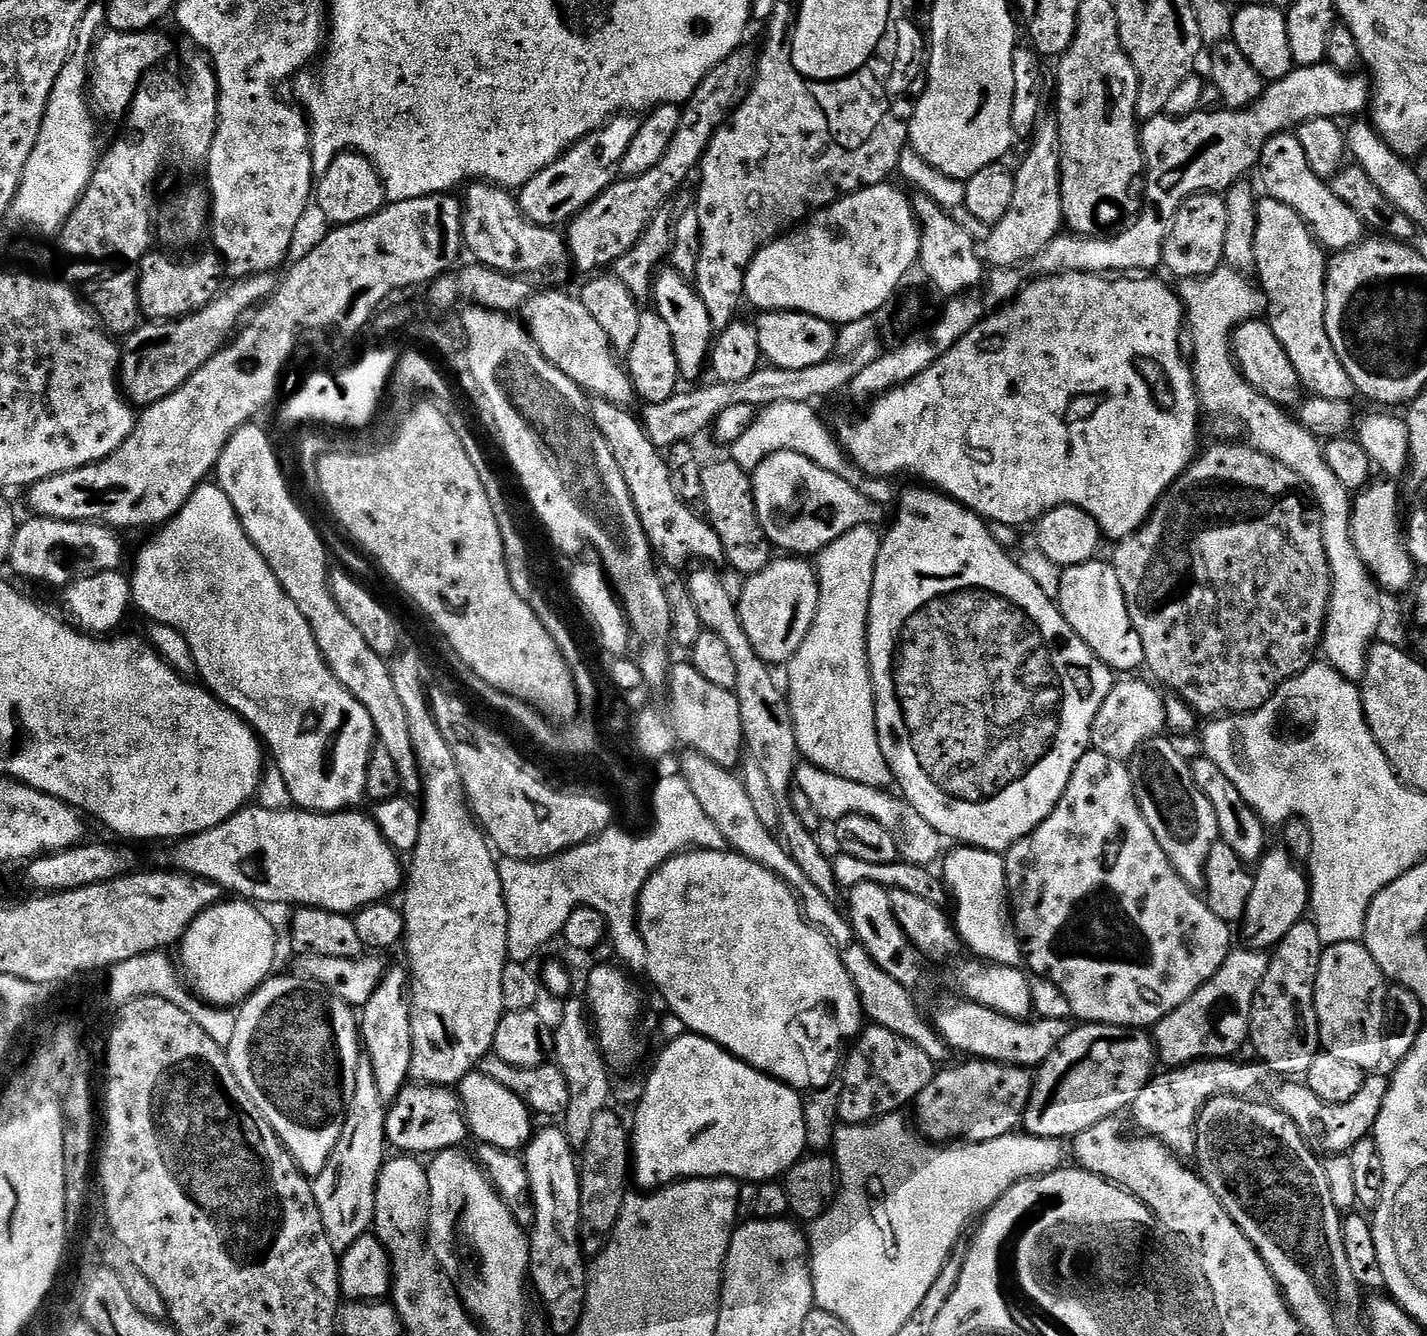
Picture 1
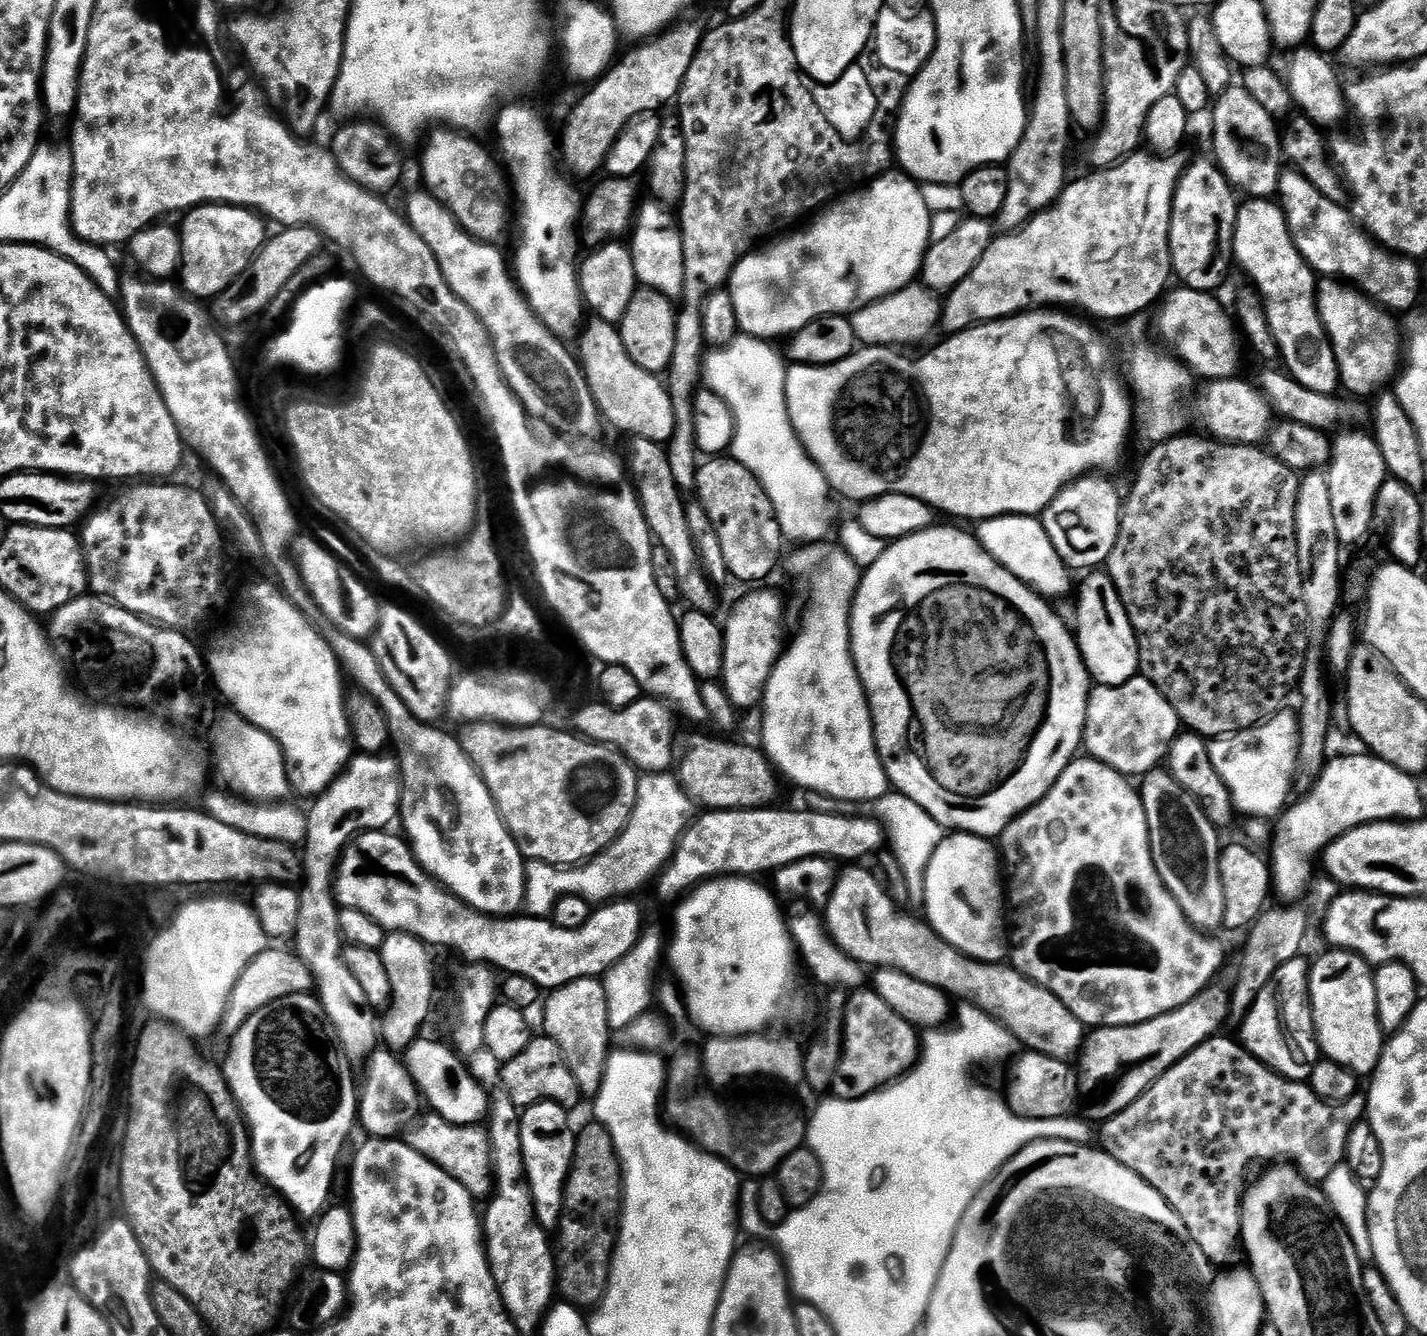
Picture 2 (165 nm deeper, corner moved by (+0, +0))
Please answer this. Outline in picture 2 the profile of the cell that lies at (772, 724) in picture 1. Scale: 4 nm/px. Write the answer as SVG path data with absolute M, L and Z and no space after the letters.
M635 438L631 443L634 487L640 497L648 529L652 531L652 539L659 547L661 544L668 551L668 556L672 559L672 572L676 575L676 584L688 603L687 607L697 612L715 613L716 588L705 571L695 539L691 536L690 525L686 520L686 500L685 497L680 497L683 495L678 482L674 482L674 473L670 471L670 458L665 445L655 444L646 438Z

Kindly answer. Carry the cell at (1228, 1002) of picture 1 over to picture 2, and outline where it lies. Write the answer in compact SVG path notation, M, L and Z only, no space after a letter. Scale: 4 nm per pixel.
M1275 906L1269 907L1261 914L1256 923L1247 929L1248 941L1244 944L1244 961L1240 964L1240 977L1230 991L1230 1012L1237 1021L1243 1022L1262 990L1272 983L1276 971L1286 962L1297 959L1301 955L1300 947L1308 936L1308 916L1300 906L1286 906L1280 910Z

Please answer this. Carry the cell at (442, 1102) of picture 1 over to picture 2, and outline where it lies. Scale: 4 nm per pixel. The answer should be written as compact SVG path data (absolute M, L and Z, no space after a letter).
M388 1050L373 1052L372 1059L366 1066L368 1078L365 1082L363 1080L358 1092L358 1124L361 1129L364 1127L368 1131L367 1135L372 1138L391 1140L399 1137L401 1134L407 1133L421 1115L420 1090L412 1081L412 1075L408 1073L407 1067L401 1061L399 1064L395 1059L399 1060Z

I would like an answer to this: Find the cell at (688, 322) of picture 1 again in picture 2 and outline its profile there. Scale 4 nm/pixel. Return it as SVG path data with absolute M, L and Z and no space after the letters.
M656 202L651 203L645 208L643 205L630 232L630 249L634 270L637 272L637 281L643 287L658 290L669 300L676 302L684 292L684 283L689 283L690 280L684 265L684 247L680 237L680 225L677 217L667 207Z

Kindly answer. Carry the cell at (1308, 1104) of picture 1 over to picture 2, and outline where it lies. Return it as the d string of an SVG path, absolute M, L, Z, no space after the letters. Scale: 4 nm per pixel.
M1217 1034L1206 1041L1205 1044L1199 1044L1193 1052L1186 1054L1186 1058L1182 1058L1173 1068L1166 1070L1166 1074L1162 1074L1162 1078L1155 1080L1136 1101L1130 1106L1126 1106L1126 1110L1122 1110L1114 1118L1103 1121L1098 1128L1099 1147L1107 1152L1109 1156L1115 1158L1119 1164L1126 1166L1134 1174L1142 1177L1150 1186L1154 1186L1154 1190L1158 1190L1158 1194L1162 1194L1162 1198L1166 1198L1166 1202L1172 1207L1174 1214L1178 1214L1178 1218L1182 1218L1182 1222L1188 1231L1188 1239L1198 1249L1199 1255L1201 1257L1209 1256L1216 1264L1224 1261L1231 1254L1232 1247L1235 1244L1237 1247L1238 1241L1241 1239L1240 1202L1244 1199L1246 1187L1244 1175L1247 1174L1248 1167L1251 1164L1258 1163L1259 1160L1268 1160L1264 1162L1287 1162L1298 1169L1306 1179L1313 1182L1322 1182L1334 1169L1345 1163L1346 1142L1350 1138L1350 1130L1354 1130L1354 1126L1365 1119L1368 1110L1367 1095L1351 1096L1345 1104L1329 1104L1307 1083L1299 1080L1287 1080L1286 1077L1278 1075L1277 1072L1273 1072L1258 1058L1254 1058L1248 1053L1243 1044L1235 1039L1232 1040L1227 1040L1224 1034Z

